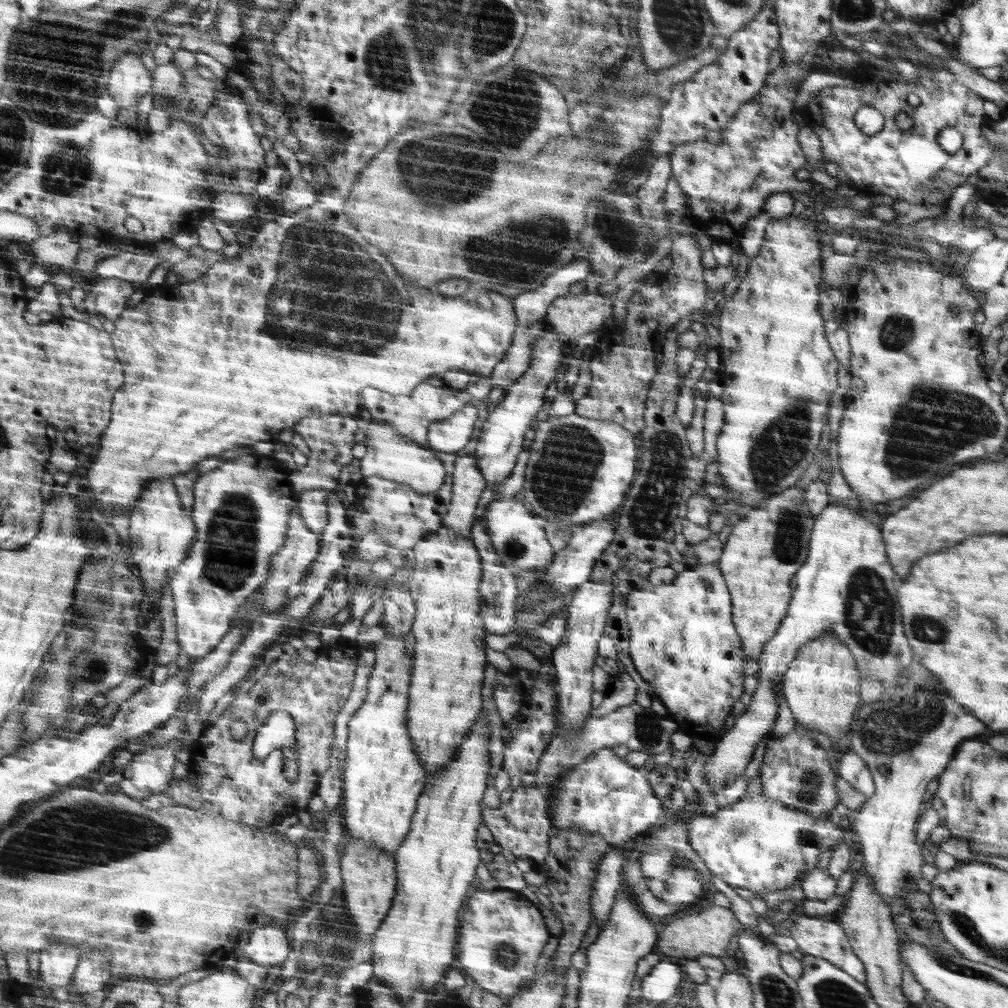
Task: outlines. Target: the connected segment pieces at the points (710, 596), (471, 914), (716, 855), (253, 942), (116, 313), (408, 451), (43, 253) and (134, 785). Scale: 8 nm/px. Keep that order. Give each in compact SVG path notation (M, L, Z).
M716 563L711 564L696 564L688 567L685 571L679 572L676 578L668 585L652 586L650 582L644 583L644 588L632 592L628 596L628 602L626 602L626 617L628 627L630 630L629 636L629 656L632 659L632 664L636 667L636 670L640 673L640 676L644 679L644 682L650 684L652 688L652 698L658 698L660 702L667 708L668 718L678 725L678 730L693 738L710 740L720 728L723 728L724 722L726 722L726 716L732 708L732 704L736 700L740 700L740 694L744 692L742 690L742 674L744 674L744 653L742 653L741 640L734 629L732 624L732 612L730 612L730 594L728 594L728 584L725 582L724 574L720 566Z
M478 888L474 890L464 912L461 941L458 942L459 962L457 966L465 974L472 976L476 984L484 990L508 998L518 992L524 978L530 978L536 974L536 960L542 954L542 948L546 946L548 938L550 938L550 932L542 920L542 914L527 896L520 894L520 891L502 888L494 891Z
M746 795L740 797L736 803L722 803L720 808L710 815L701 814L691 818L687 837L690 846L705 864L705 868L708 868L714 877L718 877L733 888L747 888L760 894L772 892L772 890L778 892L778 890L784 890L786 884L794 886L800 876L800 868L802 868L804 880L800 880L798 884L806 899L826 900L836 894L836 880L828 872L822 872L816 868L816 856L830 850L832 844L844 843L842 842L842 830L836 824L832 826L826 819L814 818L790 805L785 806L778 799L764 795Z
M263 925L251 931L248 943L244 947L238 946L237 950L252 962L268 967L284 962L291 947L290 937L281 927Z
M120 278L96 280L84 300L86 311L98 318L105 316L116 323L128 309L130 296L138 290L134 282Z
M362 417L356 419L357 427L366 432L366 456L360 460L360 474L364 478L382 474L384 478L394 478L396 482L414 486L414 492L420 494L432 494L436 492L446 476L444 465L441 463L434 450L424 450L416 442L400 438L387 422L376 422L373 418L367 423Z
M59 228L54 234L42 237L31 245L40 263L58 269L73 269L80 254L80 242L67 228Z
M183 742L150 748L134 755L134 759L124 769L125 779L118 784L118 790L138 800L146 800L152 794L168 790L178 764L176 750L180 748L183 748Z

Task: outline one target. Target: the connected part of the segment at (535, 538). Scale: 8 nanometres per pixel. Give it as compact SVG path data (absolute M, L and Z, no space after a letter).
M514 497L492 501L485 508L483 518L485 518L490 542L500 557L501 565L515 577L521 572L529 572L533 568L552 564L555 556L552 554L549 540L546 540L544 530L536 524L534 516L526 510L522 502L514 500Z

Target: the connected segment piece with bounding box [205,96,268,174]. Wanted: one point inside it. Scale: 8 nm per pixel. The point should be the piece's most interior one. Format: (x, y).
(231, 119)

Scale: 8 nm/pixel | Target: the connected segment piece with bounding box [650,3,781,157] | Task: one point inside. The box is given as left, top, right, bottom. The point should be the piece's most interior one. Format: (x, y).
(711, 96)

